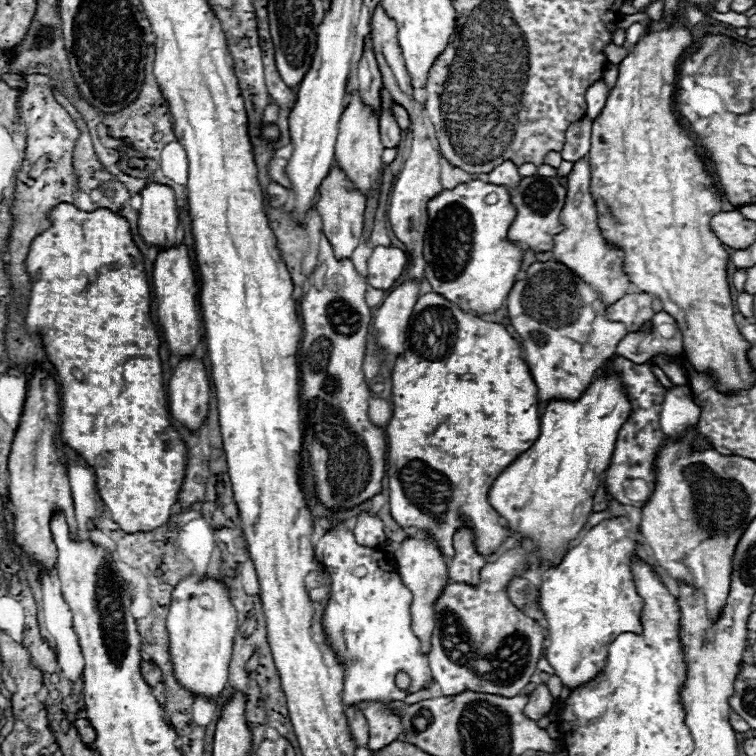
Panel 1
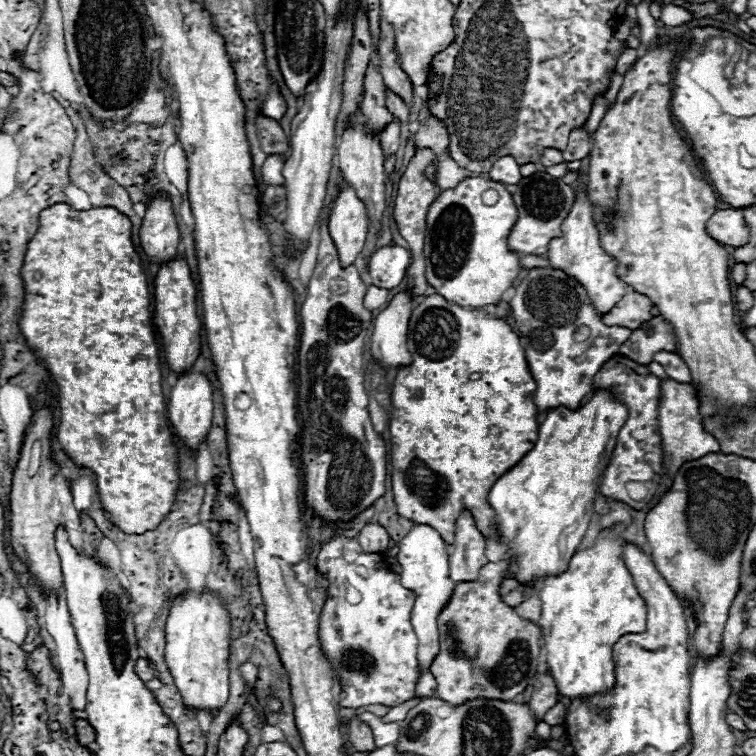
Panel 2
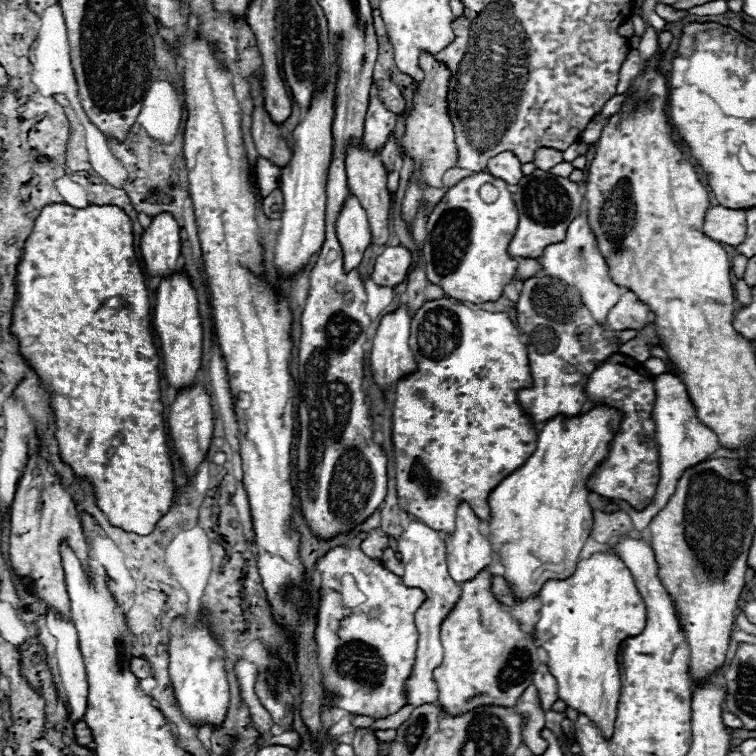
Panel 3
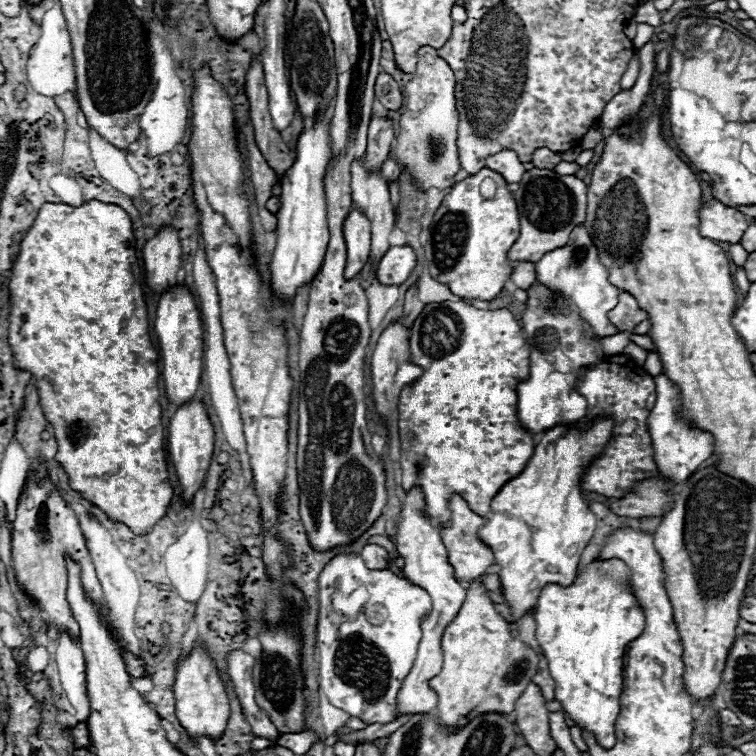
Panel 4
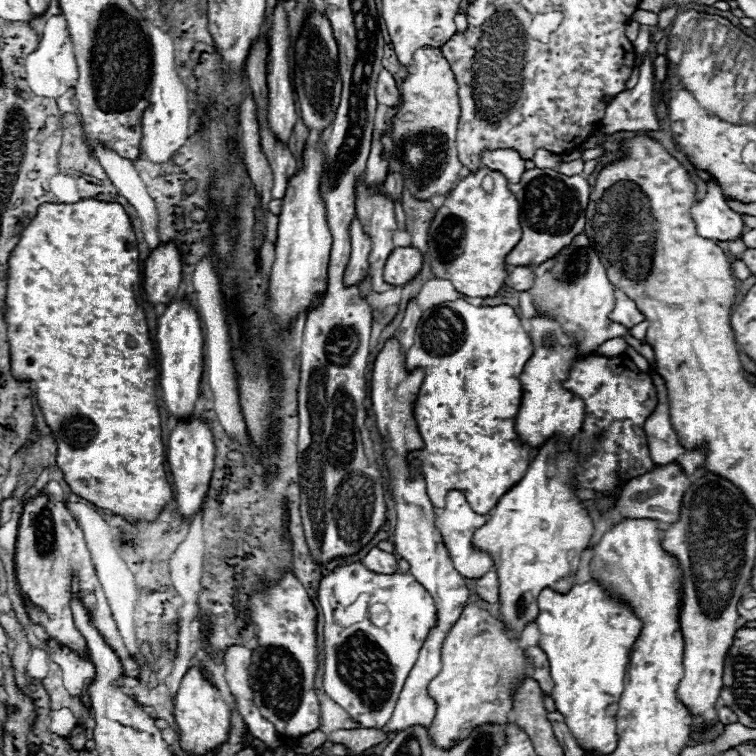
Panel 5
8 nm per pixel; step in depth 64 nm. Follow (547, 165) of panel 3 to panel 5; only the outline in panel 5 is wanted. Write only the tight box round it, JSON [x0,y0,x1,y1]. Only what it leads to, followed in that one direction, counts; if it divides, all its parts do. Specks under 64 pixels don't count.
[532,148,560,168]

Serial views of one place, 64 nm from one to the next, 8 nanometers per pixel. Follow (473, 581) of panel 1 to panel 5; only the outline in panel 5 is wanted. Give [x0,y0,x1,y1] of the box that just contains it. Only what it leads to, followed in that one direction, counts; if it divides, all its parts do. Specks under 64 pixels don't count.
[436,490,492,578]

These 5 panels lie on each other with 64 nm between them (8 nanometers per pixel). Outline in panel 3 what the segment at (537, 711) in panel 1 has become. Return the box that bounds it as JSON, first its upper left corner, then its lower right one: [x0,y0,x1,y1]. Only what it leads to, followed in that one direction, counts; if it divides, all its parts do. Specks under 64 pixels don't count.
[532,664,558,710]

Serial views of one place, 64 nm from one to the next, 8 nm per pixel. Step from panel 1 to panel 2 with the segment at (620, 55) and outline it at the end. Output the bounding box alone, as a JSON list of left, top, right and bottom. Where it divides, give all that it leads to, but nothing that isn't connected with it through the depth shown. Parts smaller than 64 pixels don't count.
[616,48,638,76]

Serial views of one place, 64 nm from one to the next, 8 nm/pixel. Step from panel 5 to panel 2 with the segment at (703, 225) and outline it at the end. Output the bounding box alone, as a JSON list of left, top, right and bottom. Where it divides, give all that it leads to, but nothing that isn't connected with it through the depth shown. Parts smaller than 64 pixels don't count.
[706,208,750,248]

